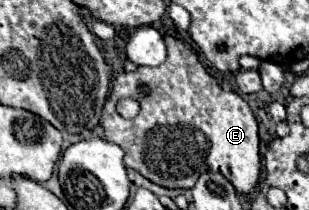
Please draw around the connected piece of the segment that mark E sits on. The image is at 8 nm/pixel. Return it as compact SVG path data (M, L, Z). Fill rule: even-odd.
M166 34L168 58L160 66L138 66L134 72L122 72L112 82L112 92L104 104L102 112L102 128L104 138L116 142L124 152L124 164L128 168L138 170L142 176L152 180L154 184L166 188L192 188L198 176L204 170L222 172L238 192L248 194L254 190L260 178L260 138L258 138L258 122L250 104L232 90L222 90L214 76L208 74L198 54L184 44L182 40ZM148 84L152 88L150 96L142 96L138 86ZM120 98L136 98L140 100L140 112L136 118L126 120L116 112L116 102Z

